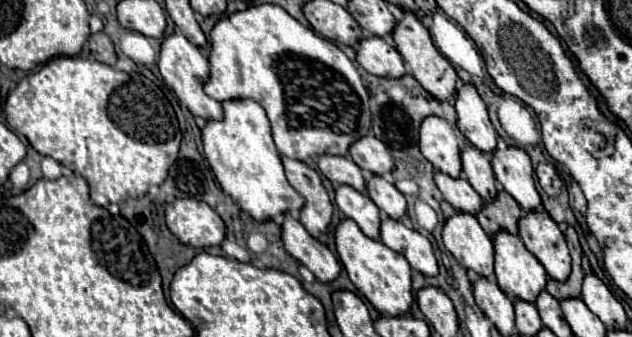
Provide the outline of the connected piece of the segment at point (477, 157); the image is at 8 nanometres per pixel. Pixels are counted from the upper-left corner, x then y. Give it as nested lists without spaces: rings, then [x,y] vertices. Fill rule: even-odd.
[[[466,144],[462,148],[460,158],[462,158],[462,172],[466,174],[472,188],[484,200],[492,200],[496,196],[498,188],[496,188],[496,178],[494,178],[488,154],[478,152],[478,148],[474,148],[472,144]]]

